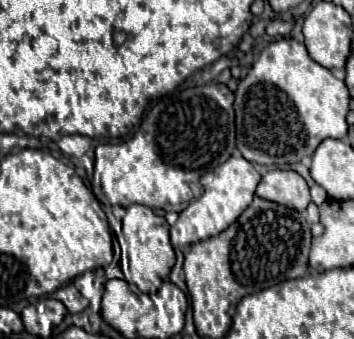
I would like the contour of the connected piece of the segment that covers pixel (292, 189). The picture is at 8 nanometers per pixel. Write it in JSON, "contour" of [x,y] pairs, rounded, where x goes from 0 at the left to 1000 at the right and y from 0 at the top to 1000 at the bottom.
{"contour":[[[797,499],[757,504],[740,522],[723,558],[723,575],[757,593],[780,593],[791,605],[825,611],[836,622],[864,622],[876,599],[870,546],[836,504],[797,504]]]}

